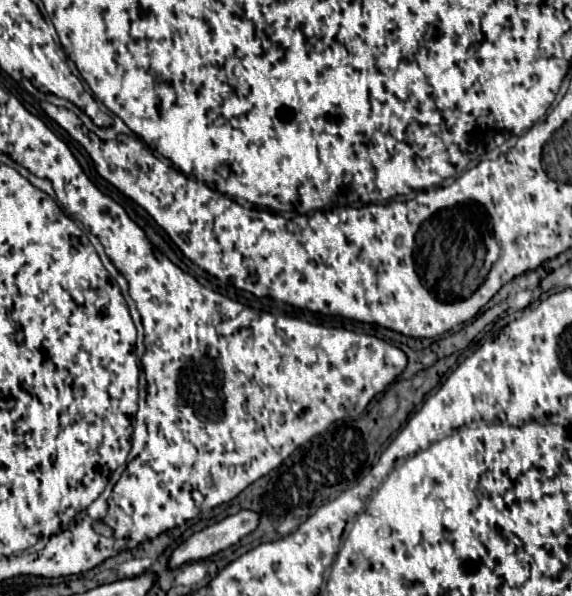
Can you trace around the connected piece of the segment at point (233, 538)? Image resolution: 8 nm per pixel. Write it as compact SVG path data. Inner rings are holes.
M242 509L236 515L228 515L226 519L194 533L186 539L170 557L170 567L180 567L186 561L206 559L230 545L238 543L244 535L252 533L260 523L260 515L250 509Z

